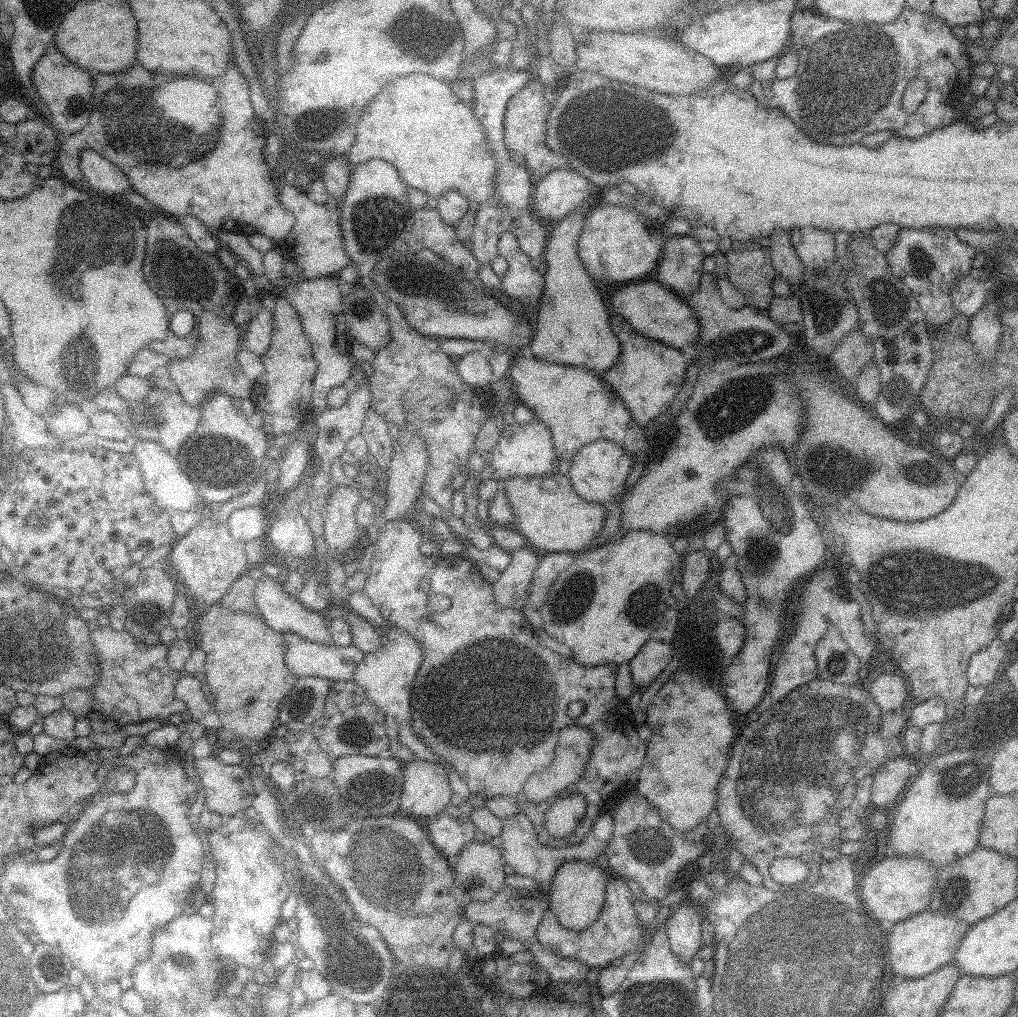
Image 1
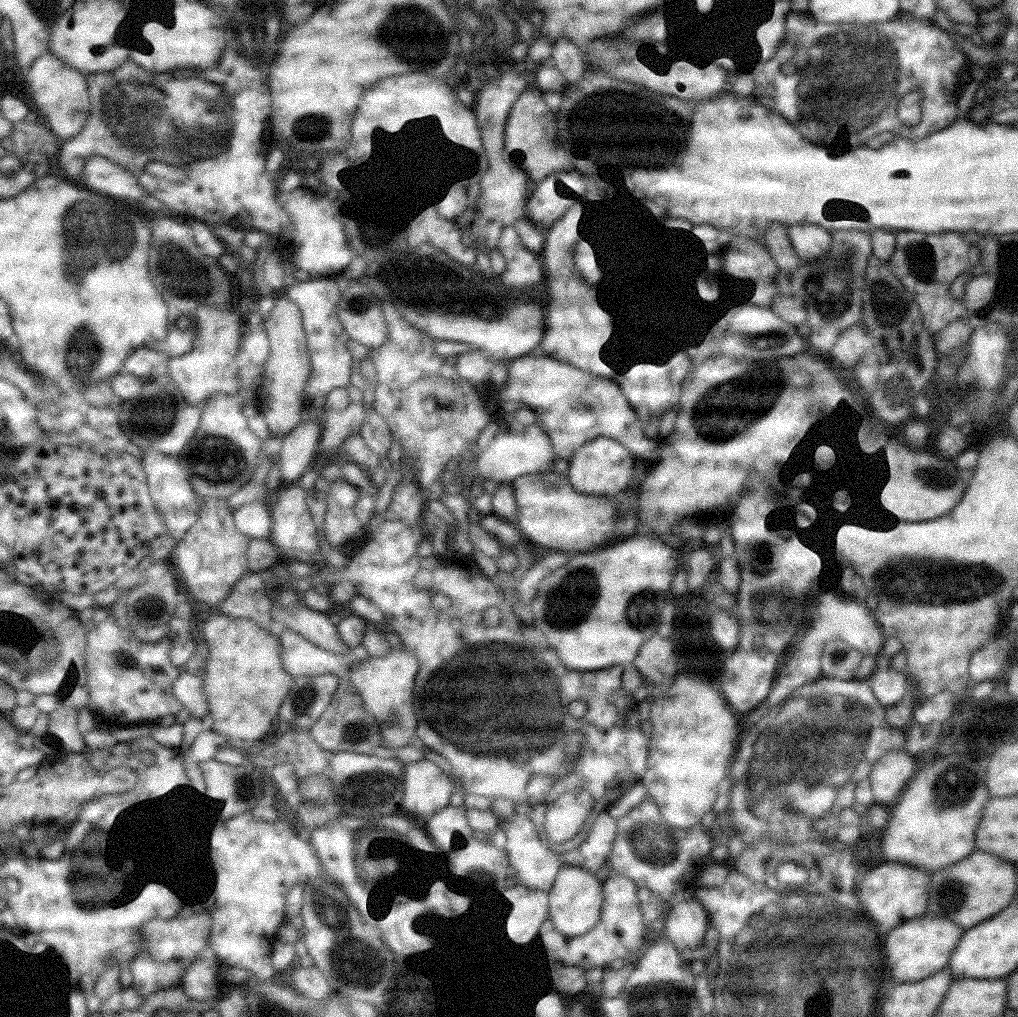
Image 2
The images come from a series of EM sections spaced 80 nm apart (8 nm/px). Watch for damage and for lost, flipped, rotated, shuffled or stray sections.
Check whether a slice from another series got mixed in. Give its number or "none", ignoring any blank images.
none

